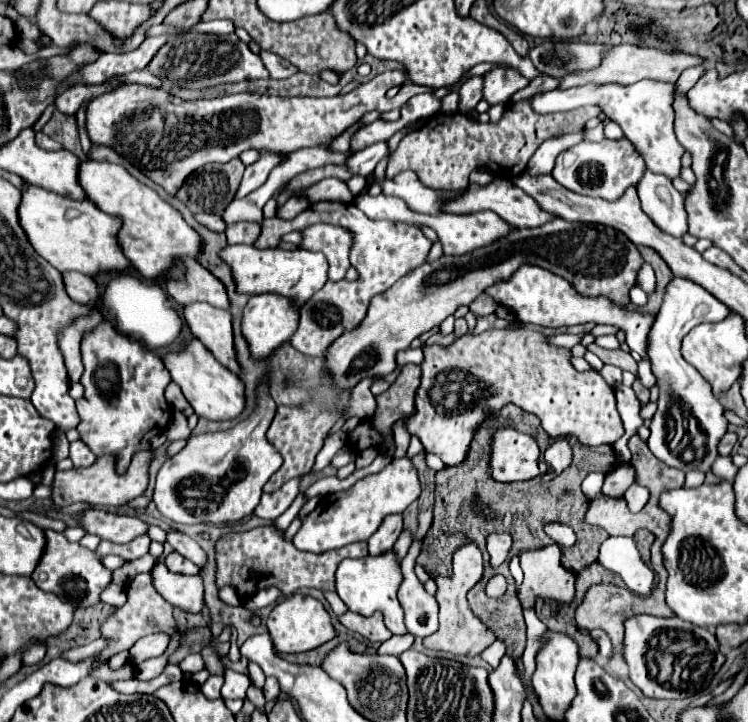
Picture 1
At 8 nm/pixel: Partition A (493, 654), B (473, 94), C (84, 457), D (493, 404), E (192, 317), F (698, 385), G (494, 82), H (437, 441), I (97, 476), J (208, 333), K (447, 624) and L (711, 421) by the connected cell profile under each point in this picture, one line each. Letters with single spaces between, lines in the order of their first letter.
A
B
C
D H
E J
F L
G
I
K

